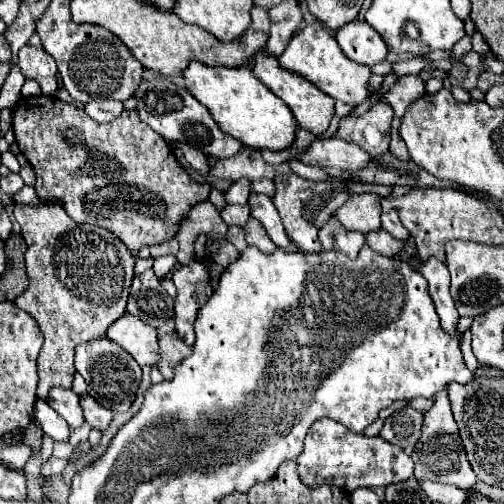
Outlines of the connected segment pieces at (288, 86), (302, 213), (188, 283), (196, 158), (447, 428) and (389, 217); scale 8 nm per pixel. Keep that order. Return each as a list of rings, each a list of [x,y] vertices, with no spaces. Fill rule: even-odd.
[[[259,50],[257,56],[253,58],[253,72],[275,96],[279,96],[291,108],[291,112],[301,128],[311,130],[313,134],[323,134],[329,128],[331,116],[335,112],[333,110],[335,100],[331,100],[331,96],[323,96],[323,92],[319,92],[319,88],[315,88],[315,84],[311,84],[307,78],[303,78],[287,68],[281,68],[277,56],[271,56],[267,50]]]
[[[281,174],[275,178],[275,186],[277,186],[277,192],[273,196],[273,202],[279,210],[279,216],[283,220],[283,226],[285,226],[289,240],[303,254],[319,252],[321,250],[321,244],[317,238],[319,228],[349,198],[349,194],[343,190],[343,182],[339,182],[335,178],[331,182],[309,182],[309,180],[299,178],[297,174]]]
[[[191,260],[189,264],[181,266],[173,274],[173,284],[177,286],[177,298],[175,298],[175,326],[177,334],[193,346],[195,342],[195,330],[193,324],[197,320],[199,308],[211,298],[211,274],[205,260]]]
[[[167,140],[167,144],[169,144],[171,148],[179,148],[179,150],[183,152],[185,160],[189,162],[189,166],[191,166],[195,172],[199,172],[201,175],[206,175],[207,172],[209,172],[207,158],[205,158],[205,154],[203,154],[203,152],[199,152],[199,150],[197,150],[197,148],[193,148],[193,146],[187,146],[187,144],[183,144],[183,142]]]
[[[445,390],[435,394],[435,404],[425,414],[423,434],[417,440],[411,458],[415,462],[415,478],[417,480],[435,480],[435,482],[443,482],[443,484],[453,484],[461,490],[469,490],[477,482],[475,472],[473,472],[471,464],[467,462],[467,456],[463,452],[463,446],[459,446],[459,430],[455,428],[451,404],[447,400]]]
[[[397,210],[385,212],[385,214],[381,216],[381,224],[383,224],[383,228],[385,228],[391,236],[395,236],[395,238],[399,238],[399,240],[403,240],[403,242],[409,238],[409,232],[407,232],[407,230],[399,230],[399,212],[397,212]]]

